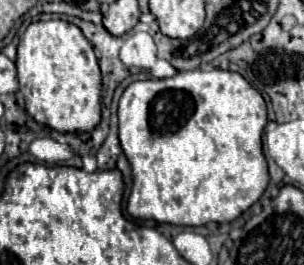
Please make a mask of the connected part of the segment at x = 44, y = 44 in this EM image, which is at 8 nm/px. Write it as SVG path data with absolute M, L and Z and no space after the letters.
M64 20L30 24L18 44L16 68L26 112L38 124L62 134L92 132L100 124L102 82L98 58L78 26Z

